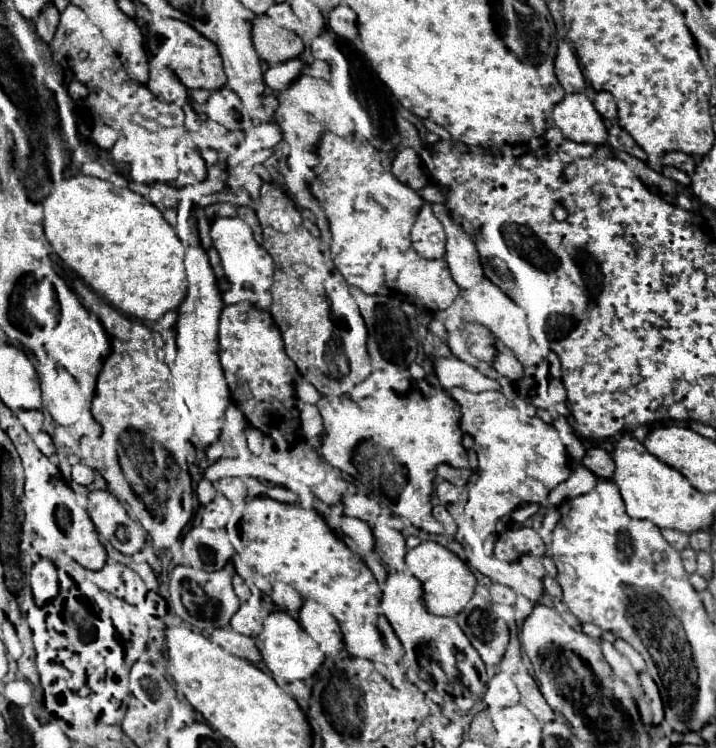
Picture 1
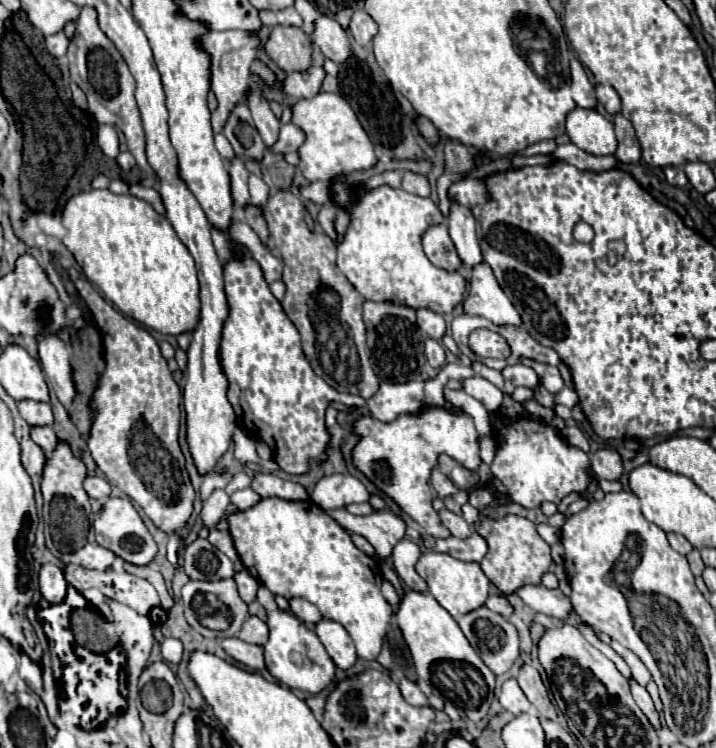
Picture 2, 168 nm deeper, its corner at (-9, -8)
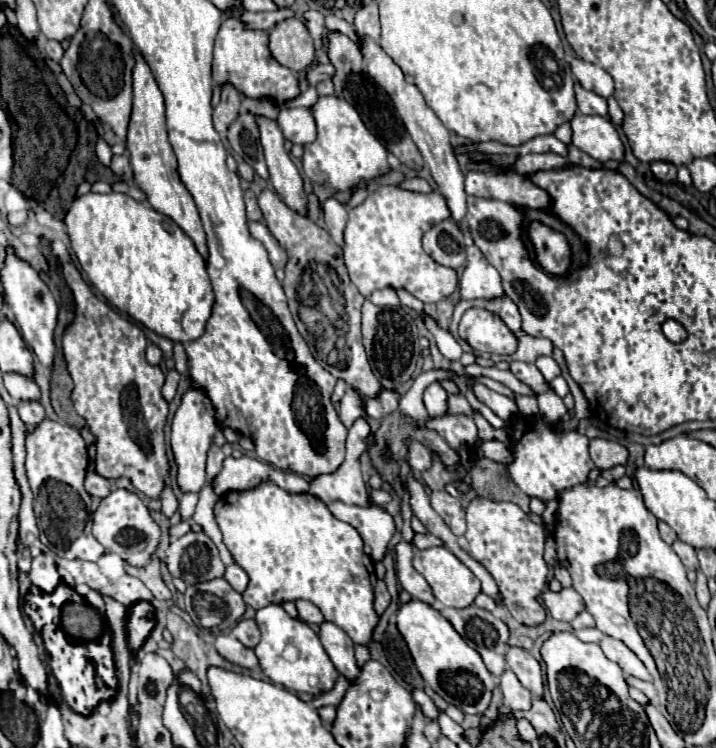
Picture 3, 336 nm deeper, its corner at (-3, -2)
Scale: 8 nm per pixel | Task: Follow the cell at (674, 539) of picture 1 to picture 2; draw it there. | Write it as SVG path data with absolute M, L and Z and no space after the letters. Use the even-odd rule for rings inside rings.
M668 533L668 541L670 541L672 549L678 551L680 555L688 555L692 551L692 545L682 535L678 535L678 533Z

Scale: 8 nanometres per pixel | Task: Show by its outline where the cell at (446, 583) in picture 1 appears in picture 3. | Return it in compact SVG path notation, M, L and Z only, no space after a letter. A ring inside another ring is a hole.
M430 547L424 551L414 553L414 569L428 581L432 587L434 597L444 607L470 607L480 593L480 581L474 577L474 573L446 547Z

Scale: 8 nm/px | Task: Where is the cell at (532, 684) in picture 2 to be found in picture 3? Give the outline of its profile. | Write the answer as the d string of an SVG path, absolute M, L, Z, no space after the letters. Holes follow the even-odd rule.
M508 647L506 653L508 665L514 671L514 675L518 677L518 681L534 695L534 697L542 697L542 671L540 671L540 663L526 651L520 647Z

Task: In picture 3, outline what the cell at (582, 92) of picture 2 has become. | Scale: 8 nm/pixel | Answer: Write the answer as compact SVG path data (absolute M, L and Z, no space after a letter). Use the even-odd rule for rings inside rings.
M578 81L574 85L574 91L576 91L576 103L578 103L578 111L580 113L586 113L586 115L606 115L608 113L608 107L606 107L606 99L592 93L592 91L586 91Z

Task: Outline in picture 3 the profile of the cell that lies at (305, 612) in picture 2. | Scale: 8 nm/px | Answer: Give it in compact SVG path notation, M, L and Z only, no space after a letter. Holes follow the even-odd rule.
M298 599L296 601L296 609L298 609L298 617L310 625L320 625L324 621L320 609L316 605L312 605L310 601L304 601L304 599Z

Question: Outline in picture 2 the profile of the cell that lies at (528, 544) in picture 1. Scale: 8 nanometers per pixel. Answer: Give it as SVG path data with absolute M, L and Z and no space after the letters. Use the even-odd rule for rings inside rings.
M506 515L502 519L480 519L478 523L478 535L486 539L488 553L484 555L480 567L484 575L504 593L512 595L518 591L518 587L524 585L538 585L542 575L550 569L552 557L550 557L550 545L538 535L536 525L520 515Z

